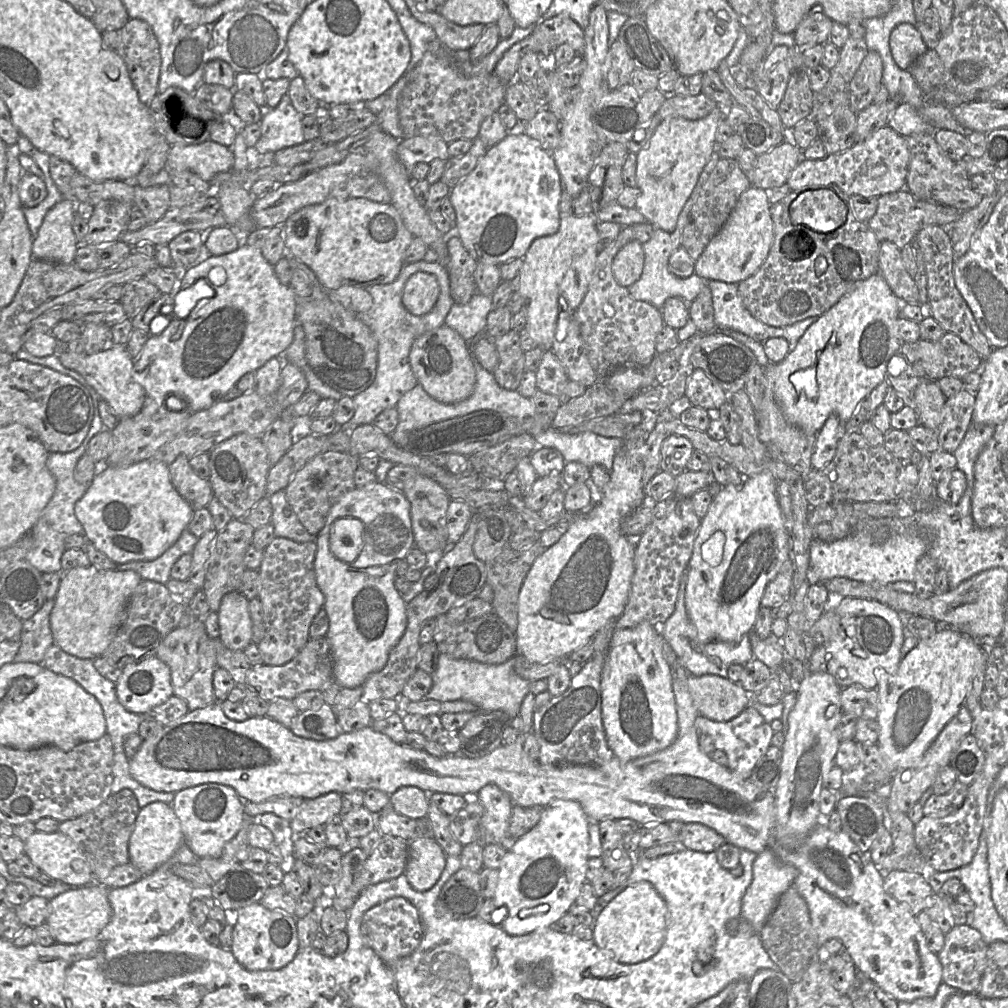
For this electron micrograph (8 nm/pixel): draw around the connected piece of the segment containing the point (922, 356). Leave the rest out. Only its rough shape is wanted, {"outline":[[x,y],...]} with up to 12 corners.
{"outline":[[950,332],[937,341],[903,343],[899,354],[920,362],[927,378],[963,379],[983,359]]}

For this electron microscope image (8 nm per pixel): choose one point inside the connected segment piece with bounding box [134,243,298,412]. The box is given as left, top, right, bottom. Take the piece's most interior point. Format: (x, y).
(251, 319)

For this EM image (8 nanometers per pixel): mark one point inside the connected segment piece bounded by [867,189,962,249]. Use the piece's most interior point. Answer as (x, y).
(900, 215)

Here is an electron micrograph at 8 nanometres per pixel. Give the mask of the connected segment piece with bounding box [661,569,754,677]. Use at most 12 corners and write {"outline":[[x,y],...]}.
{"outline":[[688,570],[663,637],[694,676],[726,677],[754,658],[751,639],[701,643],[685,605]]}

